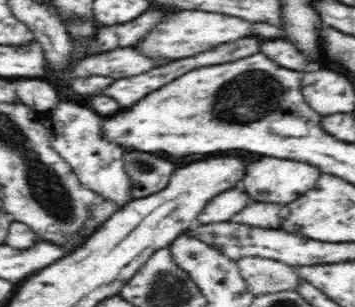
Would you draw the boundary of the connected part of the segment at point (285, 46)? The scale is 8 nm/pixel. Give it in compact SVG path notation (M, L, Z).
M269 39L260 46L260 50L273 59L277 65L289 67L293 70L305 70L305 72L316 68L315 64L310 64L309 59L301 54L297 47L288 40Z

